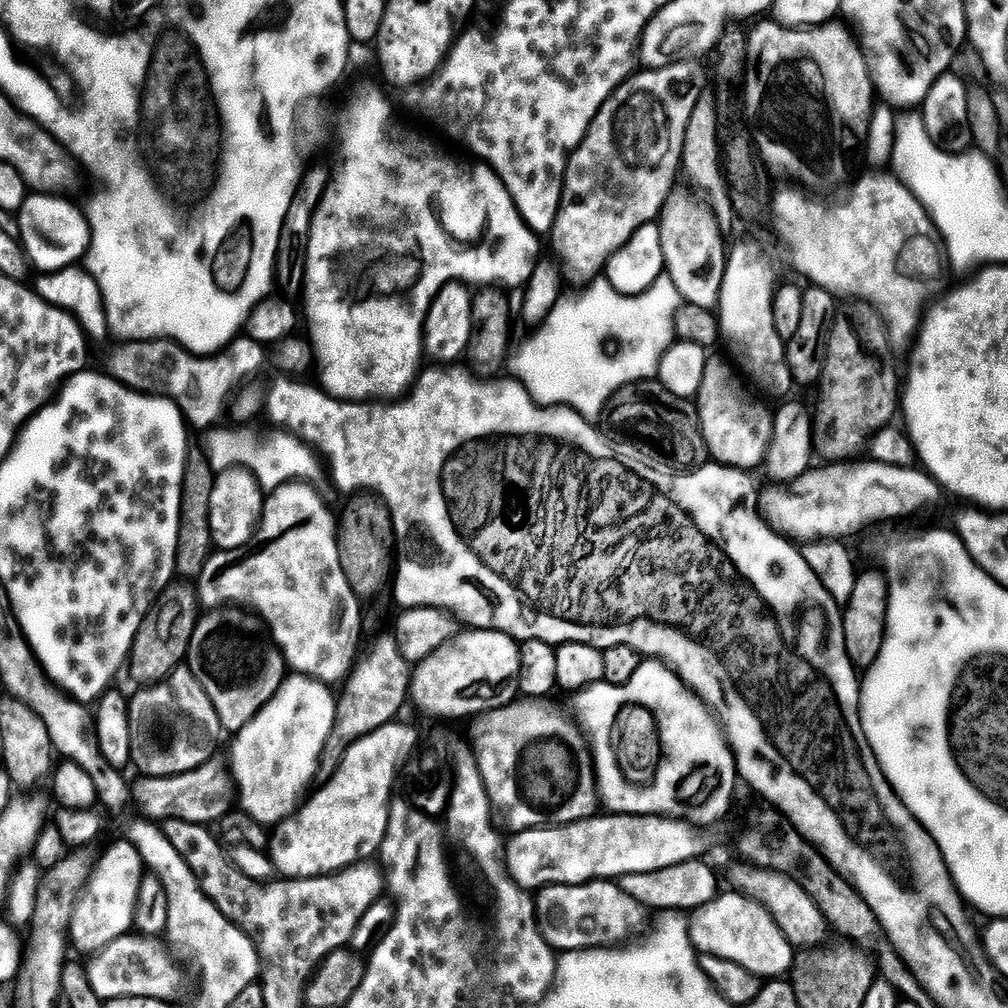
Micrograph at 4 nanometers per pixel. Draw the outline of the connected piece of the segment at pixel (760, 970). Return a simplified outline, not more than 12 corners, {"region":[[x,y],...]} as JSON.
{"region":[[728,890],[693,911],[697,953],[787,977],[797,949],[757,900]]}

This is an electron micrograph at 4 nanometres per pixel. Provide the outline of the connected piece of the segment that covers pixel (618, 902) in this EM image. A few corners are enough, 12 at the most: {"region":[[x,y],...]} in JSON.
{"region":[[611,879],[535,901],[561,953],[627,945],[643,904]]}

